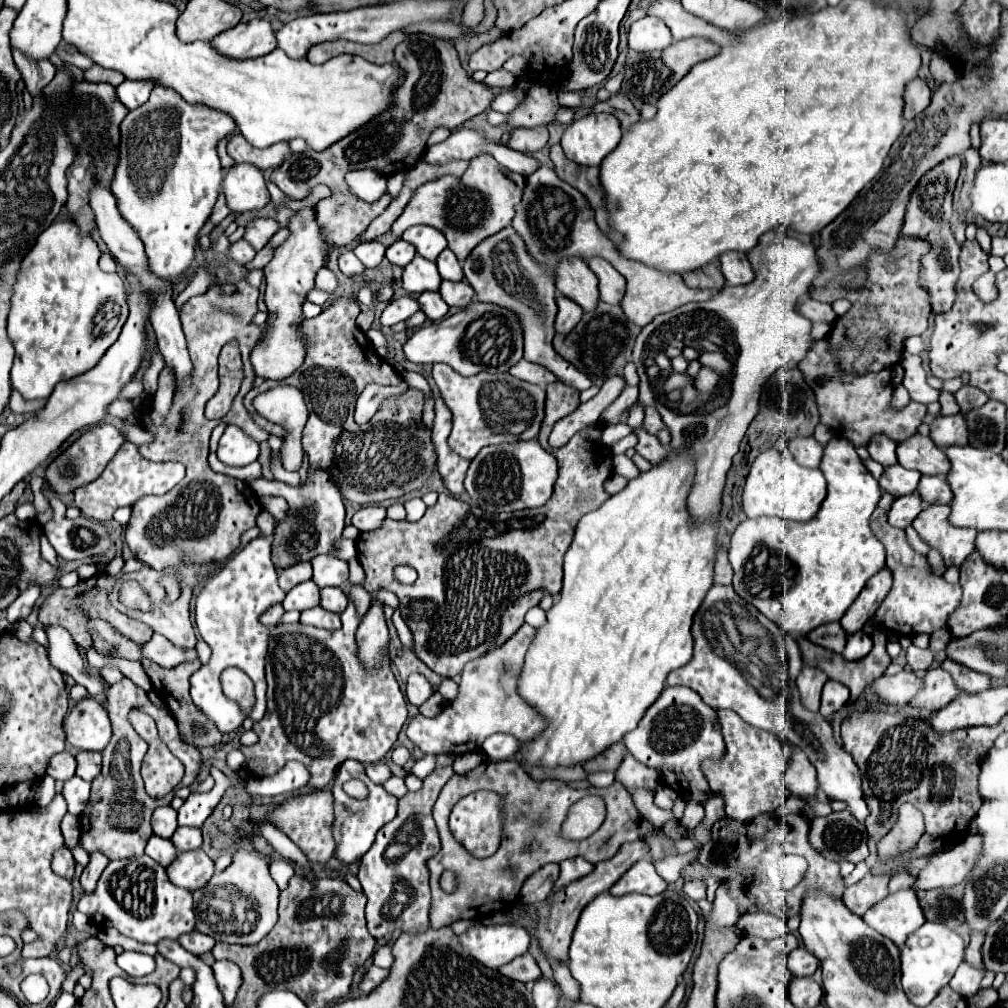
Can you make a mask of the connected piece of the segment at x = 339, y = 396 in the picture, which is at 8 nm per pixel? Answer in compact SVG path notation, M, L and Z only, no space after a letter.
M341 297L321 315L305 319L301 327L307 335L305 363L280 384L301 389L309 409L309 419L303 429L309 473L319 469L329 471L345 501L369 505L399 499L427 485L437 469L437 453L431 431L421 421L425 405L423 391L409 389L405 395L389 399L369 423L355 423L355 401L367 383L398 385L402 381L393 367L375 353L371 341L357 327L357 315L357 301Z

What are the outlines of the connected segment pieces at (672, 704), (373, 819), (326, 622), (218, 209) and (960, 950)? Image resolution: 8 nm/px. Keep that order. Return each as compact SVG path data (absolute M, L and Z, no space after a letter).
M665 687L659 699L645 711L637 729L625 735L625 747L629 753L657 769L675 769L681 771L687 781L693 785L693 795L685 805L681 825L691 831L703 819L703 803L713 795L707 779L701 773L701 761L707 757L721 757L725 751L725 741L717 721L717 711L707 707L701 697L687 687Z
M337 773L333 781L333 797L335 797L335 843L337 843L337 859L345 865L357 861L375 841L375 833L389 823L397 813L397 799L389 795L385 789L377 785L367 785L369 797L367 799L353 799L343 791L343 783L347 783L347 773Z
M313 607L301 613L301 623L305 625L313 625L313 627L321 627L321 629L329 629L335 631L341 627L341 619L337 613L329 613L323 607Z
M223 193L219 195L219 199L217 199L217 203L215 203L215 209L213 209L213 215L209 217L209 219L213 219L213 223L221 223L227 215L231 213L231 209L227 207L227 203L225 203L225 197L223 197Z
M927 921L911 935L911 939L907 939L901 949L901 975L903 991L913 1005L925 1007L937 997L937 993L951 981L951 975L955 975L957 967L963 963L965 947L965 941L955 931L937 921Z

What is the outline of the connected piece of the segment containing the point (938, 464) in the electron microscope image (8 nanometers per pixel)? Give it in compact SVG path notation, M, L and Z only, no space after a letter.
M919 433L907 437L897 445L897 457L903 467L921 471L923 475L945 477L951 467L945 451L937 447L931 437Z

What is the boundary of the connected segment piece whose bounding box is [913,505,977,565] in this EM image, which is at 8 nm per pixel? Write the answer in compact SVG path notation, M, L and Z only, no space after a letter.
M931 505L921 511L913 523L915 531L933 549L943 553L945 563L961 565L975 551L975 529L953 527L949 523L949 505Z

